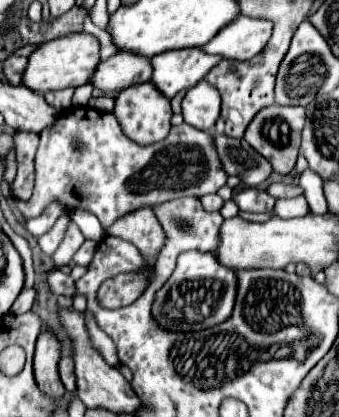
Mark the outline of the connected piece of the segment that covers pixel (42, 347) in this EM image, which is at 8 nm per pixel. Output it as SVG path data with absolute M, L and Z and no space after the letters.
M43 332L37 338L33 372L35 372L37 386L41 386L41 390L53 398L61 398L65 394L65 388L57 372L57 362L59 362L59 342L49 332Z

